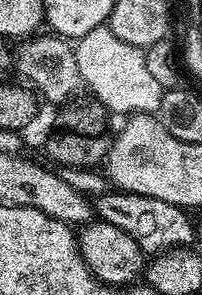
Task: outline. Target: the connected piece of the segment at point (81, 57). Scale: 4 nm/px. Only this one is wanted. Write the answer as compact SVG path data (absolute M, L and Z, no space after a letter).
M109 26L92 29L92 33L77 40L74 56L85 90L93 98L100 100L107 112L114 114L115 111L121 117L129 117L154 115L160 109L164 88L160 81L156 81L156 77L152 77L145 50L136 45L128 45L128 41L120 41L120 37L116 37Z

